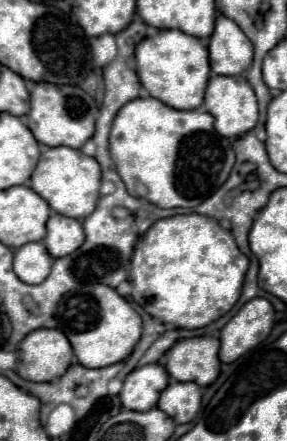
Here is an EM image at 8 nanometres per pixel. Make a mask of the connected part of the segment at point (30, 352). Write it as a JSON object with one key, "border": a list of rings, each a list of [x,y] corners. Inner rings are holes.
{"border":[[[39,328],[19,344],[17,374],[31,382],[51,382],[63,376],[73,362],[73,348],[61,330]]]}

